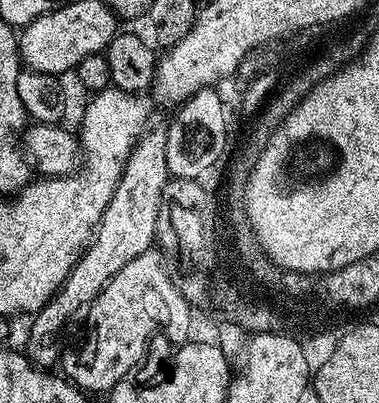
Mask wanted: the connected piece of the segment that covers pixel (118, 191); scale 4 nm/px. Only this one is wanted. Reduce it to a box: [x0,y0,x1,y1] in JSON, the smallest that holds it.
[26,126,170,369]

